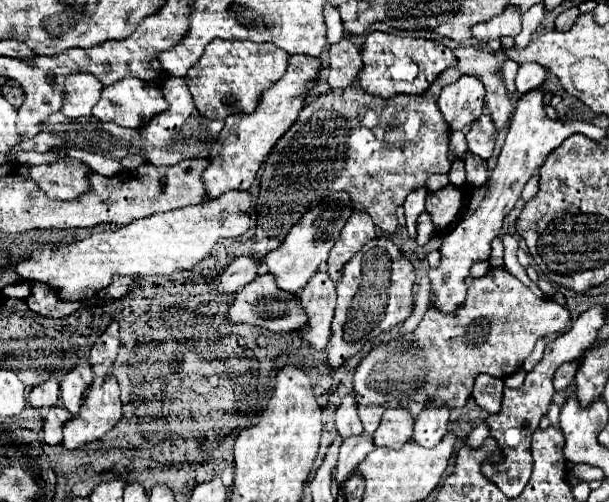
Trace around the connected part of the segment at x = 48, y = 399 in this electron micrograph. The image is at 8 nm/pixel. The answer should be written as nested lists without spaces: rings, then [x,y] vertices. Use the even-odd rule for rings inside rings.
[[[51,376],[49,380],[37,384],[31,388],[29,396],[27,396],[31,406],[53,406],[59,400],[59,382]]]

